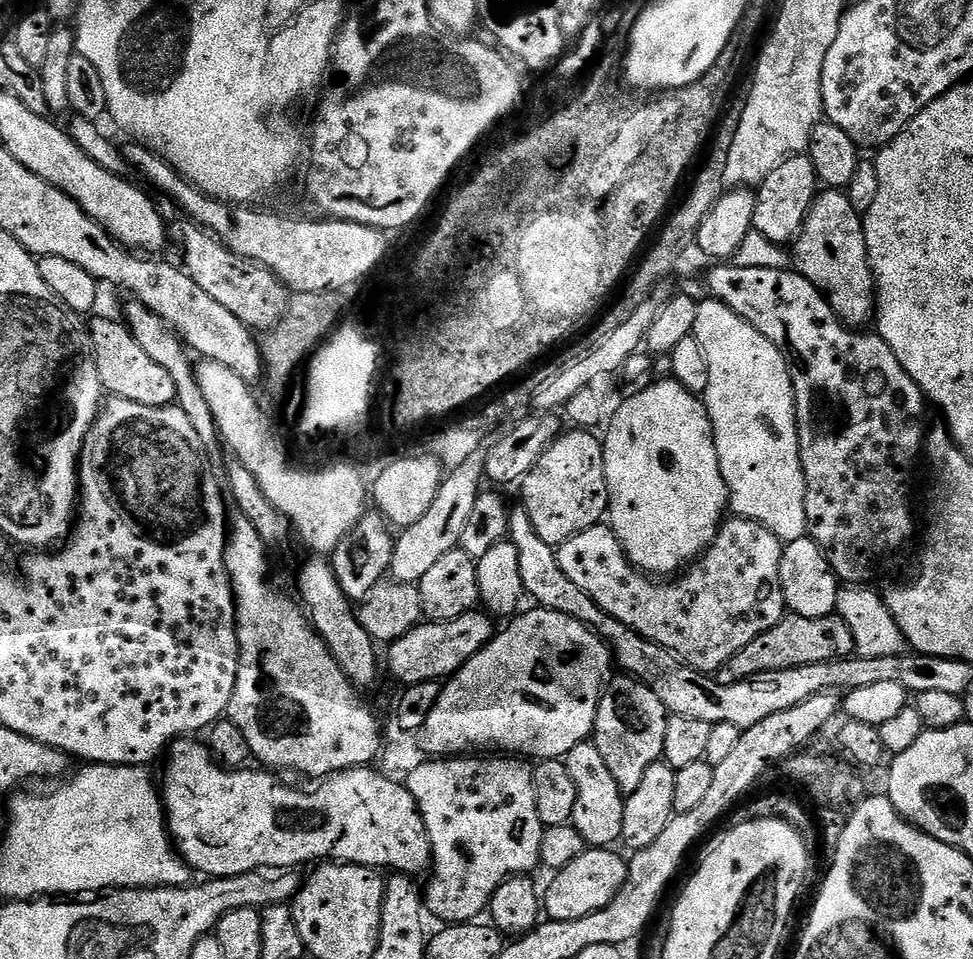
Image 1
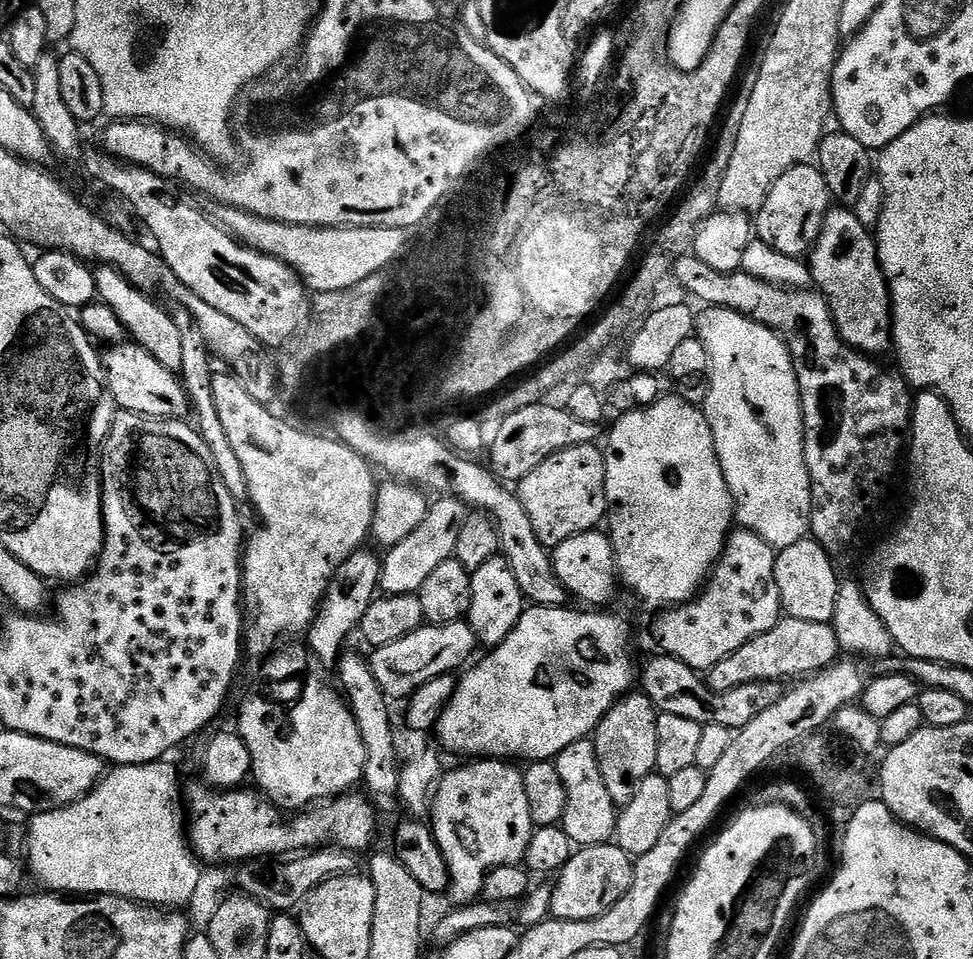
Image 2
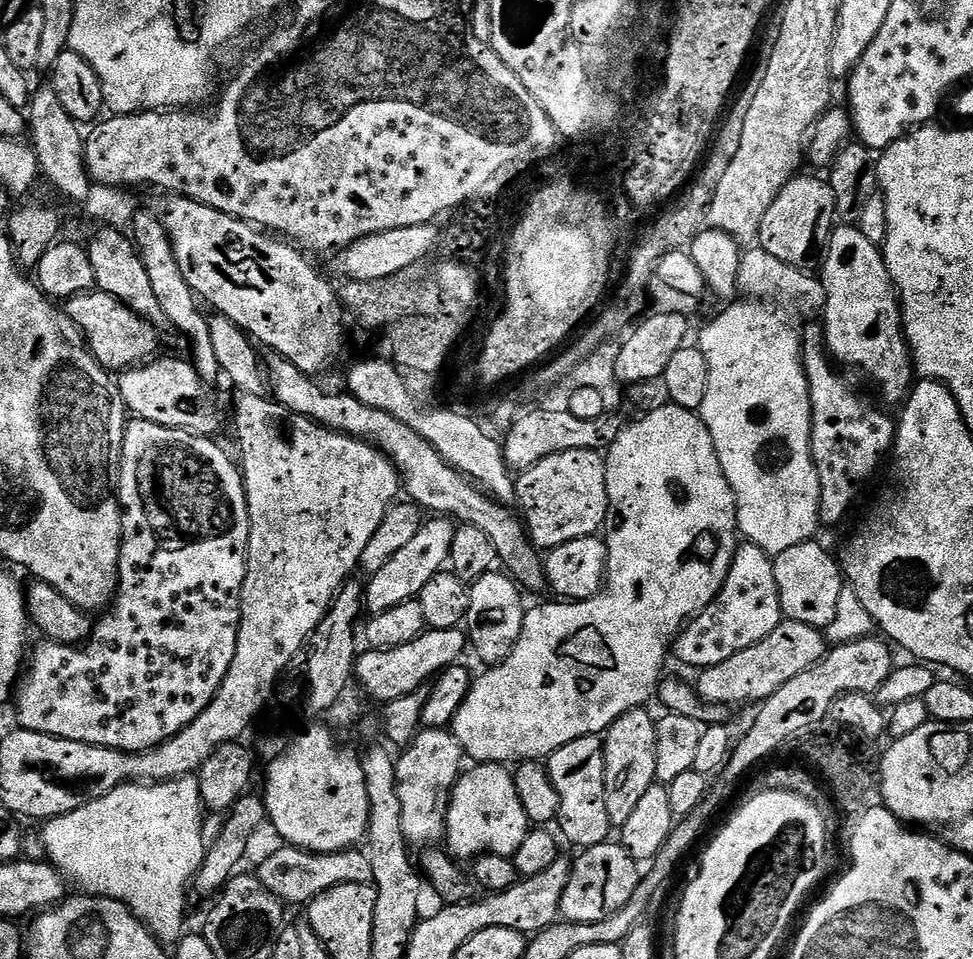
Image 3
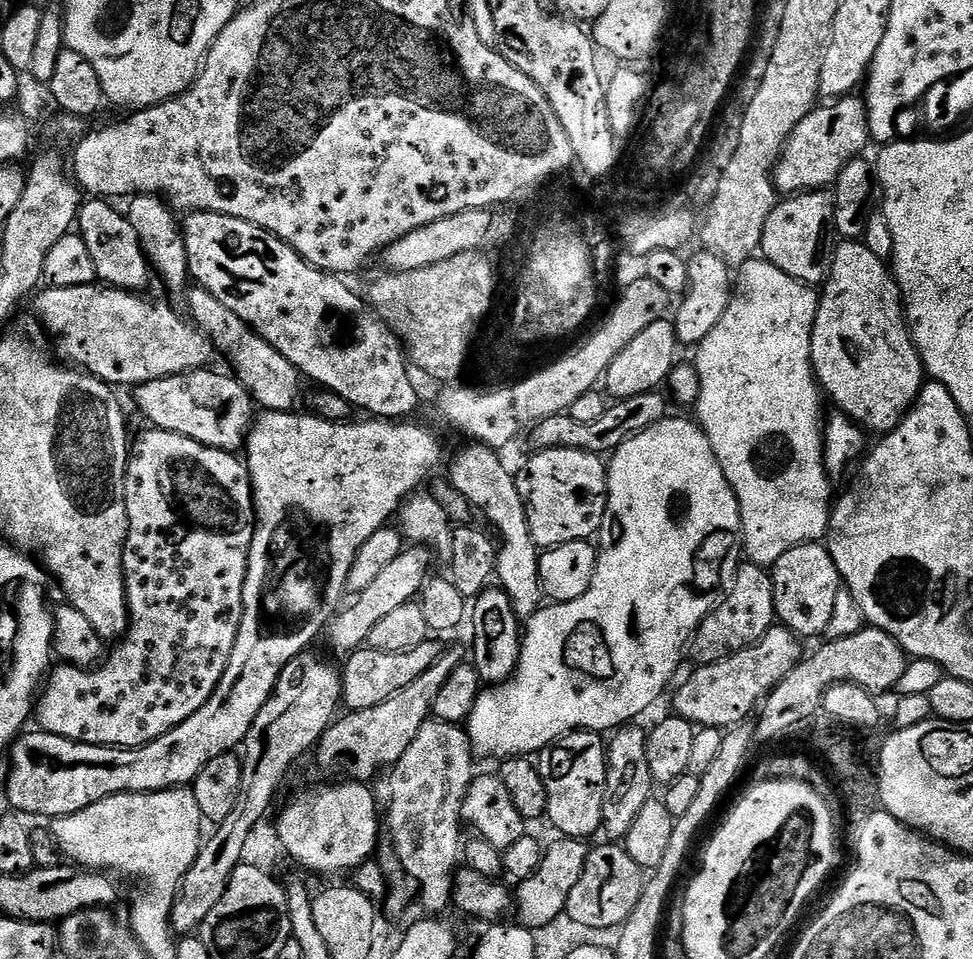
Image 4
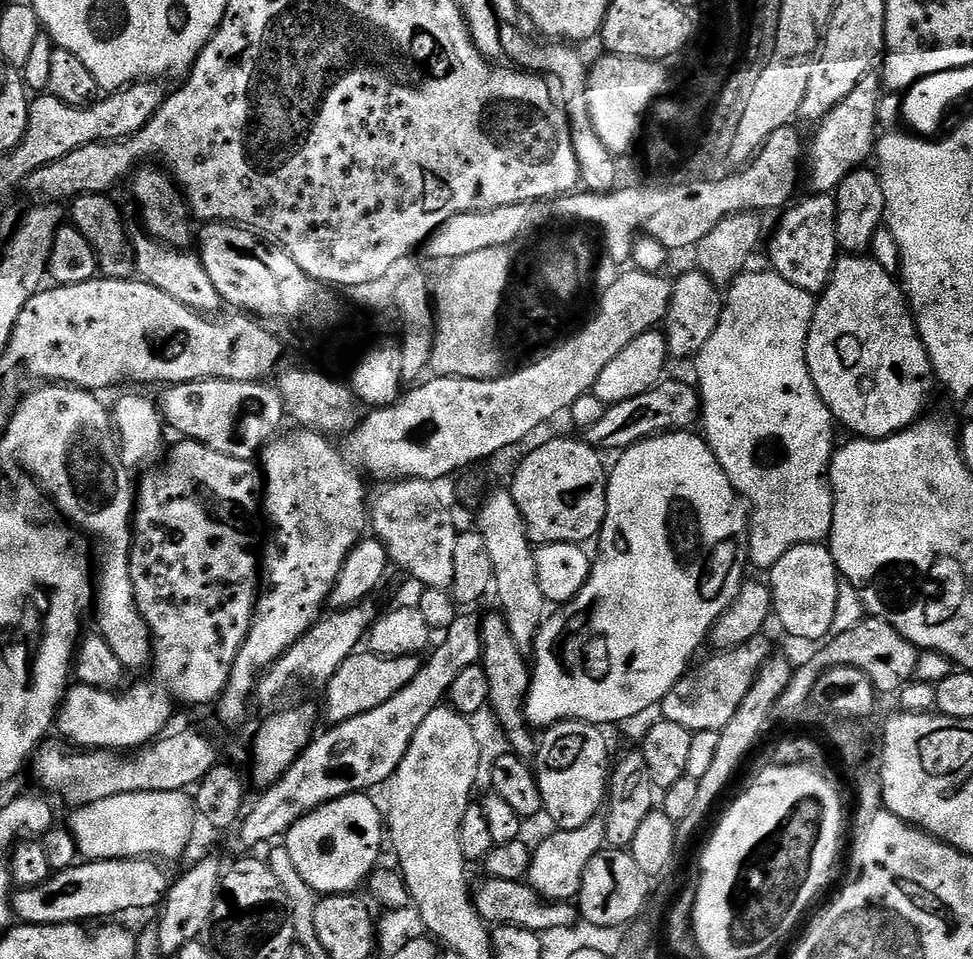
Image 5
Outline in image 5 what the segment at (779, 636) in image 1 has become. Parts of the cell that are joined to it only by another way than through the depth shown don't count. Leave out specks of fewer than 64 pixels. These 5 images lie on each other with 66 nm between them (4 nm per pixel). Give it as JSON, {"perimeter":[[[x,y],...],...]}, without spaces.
{"perimeter":[[[761,634],[734,650],[712,654],[712,657],[705,664],[698,665],[699,663],[697,663],[695,667],[684,673],[681,680],[672,687],[670,694],[666,694],[666,698],[660,701],[658,705],[659,715],[670,722],[678,722],[678,726],[686,726],[686,730],[690,730],[693,734],[698,732],[719,733],[722,731],[726,722],[730,722],[730,718],[738,710],[742,698],[746,698],[748,687],[754,682],[758,670],[767,662],[768,657],[773,655],[774,648],[766,637],[767,635]]]}

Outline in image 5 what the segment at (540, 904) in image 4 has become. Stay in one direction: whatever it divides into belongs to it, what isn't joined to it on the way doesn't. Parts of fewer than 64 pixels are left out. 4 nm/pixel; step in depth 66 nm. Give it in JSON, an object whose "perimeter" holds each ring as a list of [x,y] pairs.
{"perimeter":[[[605,815],[594,817],[578,830],[555,829],[552,832],[538,846],[535,845],[526,880],[544,900],[567,903],[579,895],[582,874],[590,859],[607,845]]]}

